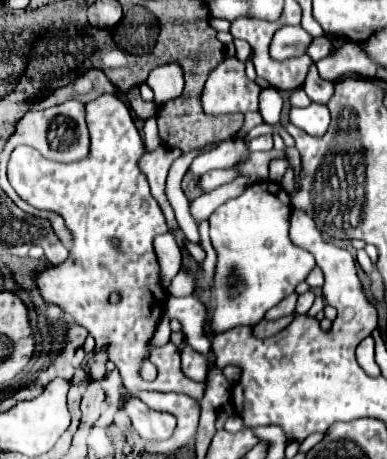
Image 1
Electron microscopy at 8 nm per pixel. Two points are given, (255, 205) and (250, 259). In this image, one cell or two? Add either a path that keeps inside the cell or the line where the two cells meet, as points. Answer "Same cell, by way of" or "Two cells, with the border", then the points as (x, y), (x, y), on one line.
Same cell, by way of (251, 232)

